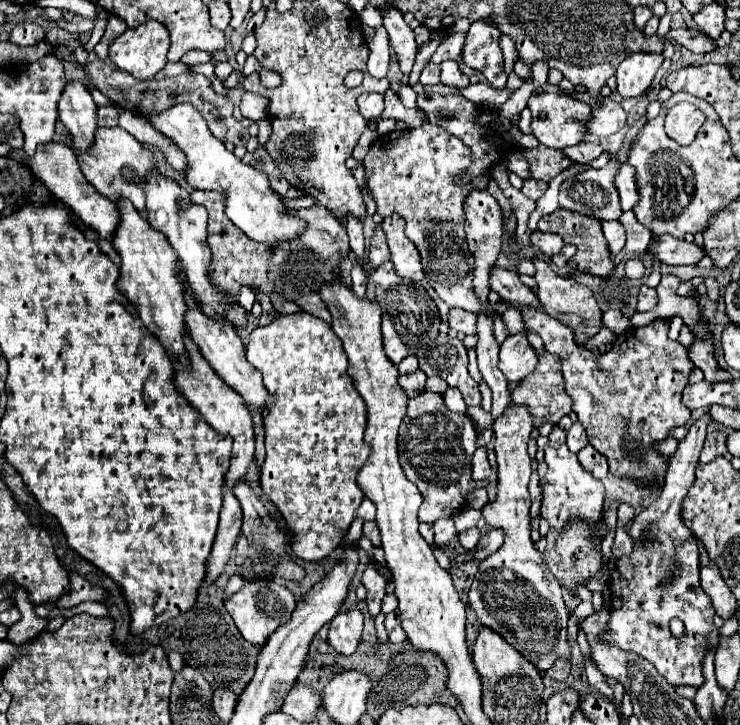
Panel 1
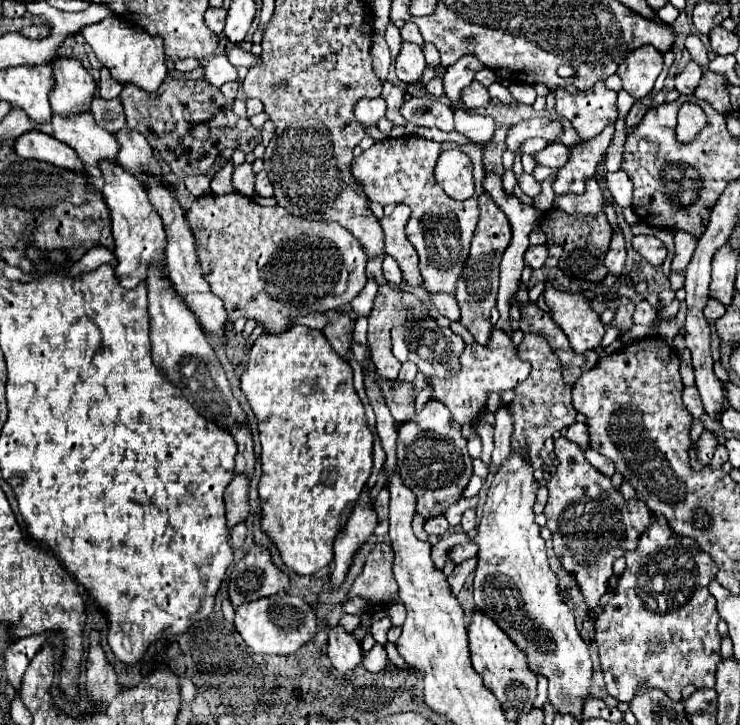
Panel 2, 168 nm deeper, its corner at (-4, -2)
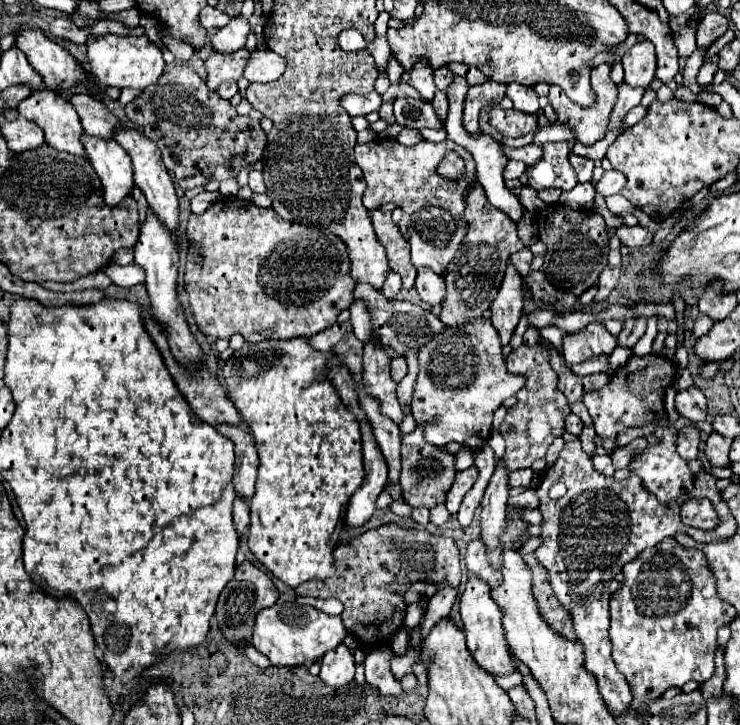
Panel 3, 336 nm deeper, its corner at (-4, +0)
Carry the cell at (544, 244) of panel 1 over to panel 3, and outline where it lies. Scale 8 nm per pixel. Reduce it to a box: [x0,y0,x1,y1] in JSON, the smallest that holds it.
[509,247,533,277]

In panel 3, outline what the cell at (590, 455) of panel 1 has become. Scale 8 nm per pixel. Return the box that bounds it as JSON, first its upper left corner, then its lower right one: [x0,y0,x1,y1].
[593,455,613,477]

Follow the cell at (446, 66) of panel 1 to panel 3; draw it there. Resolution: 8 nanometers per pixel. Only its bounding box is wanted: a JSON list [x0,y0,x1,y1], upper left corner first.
[463,81,505,135]

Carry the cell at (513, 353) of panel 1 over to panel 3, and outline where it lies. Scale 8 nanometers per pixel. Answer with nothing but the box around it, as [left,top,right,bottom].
[413,319,525,449]

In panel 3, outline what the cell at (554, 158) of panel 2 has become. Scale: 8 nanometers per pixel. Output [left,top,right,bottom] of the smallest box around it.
[503,145,543,167]

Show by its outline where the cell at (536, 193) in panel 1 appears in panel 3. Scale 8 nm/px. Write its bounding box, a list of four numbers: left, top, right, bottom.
[505,161,525,181]

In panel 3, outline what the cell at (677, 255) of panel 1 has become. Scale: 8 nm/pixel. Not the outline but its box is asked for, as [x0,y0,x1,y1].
[615,225,653,247]

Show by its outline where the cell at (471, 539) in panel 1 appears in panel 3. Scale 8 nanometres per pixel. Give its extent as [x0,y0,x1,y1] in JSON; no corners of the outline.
[295,523,461,645]

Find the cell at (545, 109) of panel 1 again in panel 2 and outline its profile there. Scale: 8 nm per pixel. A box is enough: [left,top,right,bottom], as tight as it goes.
[507,117,563,177]

